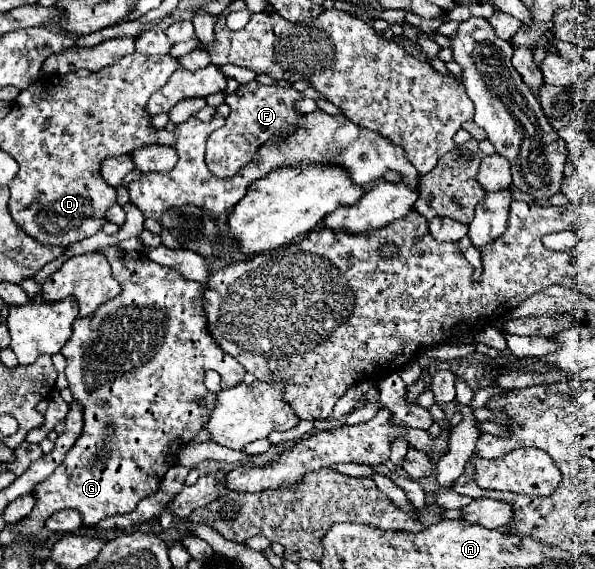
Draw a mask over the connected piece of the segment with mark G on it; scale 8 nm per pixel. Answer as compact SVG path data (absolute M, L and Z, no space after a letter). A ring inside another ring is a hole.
M105 247L101 249L107 257L107 261L111 263L111 269L113 269L113 277L121 283L121 293L115 297L115 299L109 299L109 303L105 303L103 307L99 307L93 317L79 317L75 319L73 323L73 335L69 339L69 343L61 349L61 353L65 355L67 359L67 369L65 369L65 375L67 375L67 381L69 381L69 389L73 393L73 399L83 407L83 433L81 437L75 441L75 445L67 451L63 463L49 475L49 479L45 479L41 485L35 487L35 497L37 497L37 503L33 507L33 513L19 523L19 529L21 529L21 535L37 535L41 533L43 529L43 523L47 517L51 517L53 513L61 511L61 509L77 509L81 515L83 515L83 525L95 525L97 521L109 517L109 515L123 515L123 513L131 513L137 503L153 493L159 491L159 485L165 477L165 473L177 465L177 449L181 445L185 445L187 441L193 441L195 435L205 427L205 423L209 421L209 415L211 411L215 409L215 401L217 401L217 395L215 393L209 393L207 387L203 385L203 375L207 369L215 369L219 375L221 375L221 387L223 389L229 389L229 387L235 387L237 383L243 381L243 375L245 375L245 369L231 357L227 355L215 341L213 337L209 335L209 329L207 329L207 313L205 313L205 307L203 307L203 287L201 283L193 283L193 281L187 281L185 277L181 277L177 271L169 269L169 267L163 267L155 261L151 261L145 253L127 253L127 251L121 251L121 249L115 249L115 247ZM197 397L203 397L207 401L207 409L199 409L199 405L195 403Z

